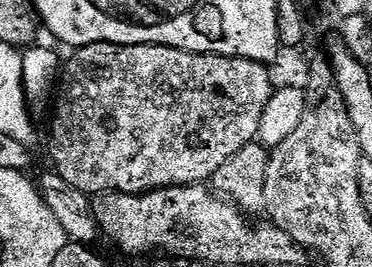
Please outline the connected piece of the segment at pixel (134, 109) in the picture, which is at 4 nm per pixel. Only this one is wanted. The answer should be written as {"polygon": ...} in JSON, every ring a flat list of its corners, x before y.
{"polygon":[[87,45,78,48,74,53,77,54,70,61,67,61,63,72,60,74,59,92,56,94,55,104,51,109,51,114,53,113,53,126,49,129,49,153,53,156,52,168,55,172,68,185,75,187,80,193,86,195,100,195,102,193,150,193,153,189,169,189,172,185,200,185,208,182,215,175,215,171,219,171,219,167,223,167,223,163,227,163,227,159,234,157,245,145,254,144,260,129,260,120,263,119,264,108,267,107,268,101,273,96,275,90,275,83,269,78,268,71,265,70,268,68,260,61,252,61,251,59,243,59,242,57,220,57,217,53,188,53,182,49,172,49,166,45]]}

